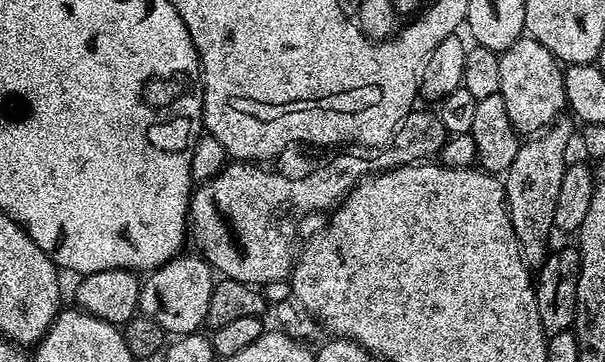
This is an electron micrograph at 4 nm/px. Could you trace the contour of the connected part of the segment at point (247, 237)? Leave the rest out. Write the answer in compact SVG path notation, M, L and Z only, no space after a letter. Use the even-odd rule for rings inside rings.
M413 110L406 114L406 118L402 118L402 122L398 122L396 133L390 143L381 147L375 155L336 156L325 168L316 168L313 172L298 177L297 180L292 176L283 176L280 172L271 172L268 169L271 167L260 162L229 162L218 175L203 181L193 191L192 202L188 206L191 239L196 239L196 244L200 247L197 248L199 255L203 256L221 277L257 286L276 284L279 280L287 281L291 277L294 253L298 248L296 212L300 216L308 216L311 212L331 213L361 180L373 175L377 169L387 170L402 164L414 164L439 157L449 135L435 111Z

